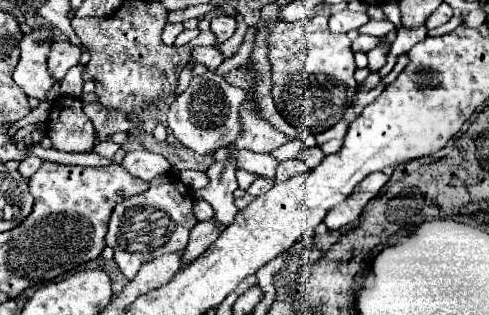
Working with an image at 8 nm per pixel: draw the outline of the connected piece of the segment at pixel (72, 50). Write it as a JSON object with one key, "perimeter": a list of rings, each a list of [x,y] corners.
{"perimeter":[[[54,42],[52,50],[48,54],[48,70],[54,78],[54,86],[50,88],[48,102],[56,100],[60,96],[60,82],[66,76],[66,72],[76,66],[80,60],[80,48],[70,42]]]}

